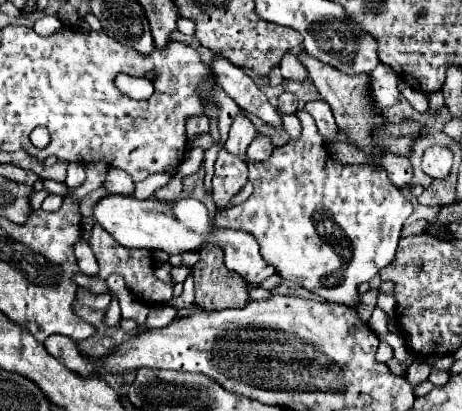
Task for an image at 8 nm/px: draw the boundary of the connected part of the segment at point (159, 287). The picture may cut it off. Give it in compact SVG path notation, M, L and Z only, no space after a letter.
M99 224L93 226L91 230L91 238L89 238L89 246L97 258L99 264L99 272L95 274L95 278L105 280L111 274L121 274L125 278L125 286L133 296L139 296L143 302L149 302L149 306L157 306L157 304L167 304L173 298L173 288L165 282L161 282L155 276L155 268L153 268L153 258L149 250L127 250L121 244L117 244L103 228L99 228Z

